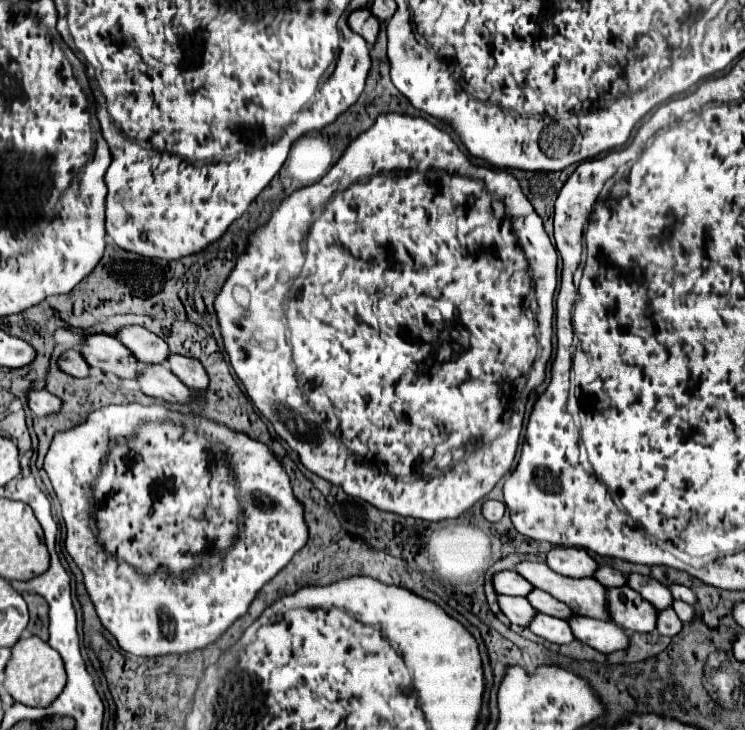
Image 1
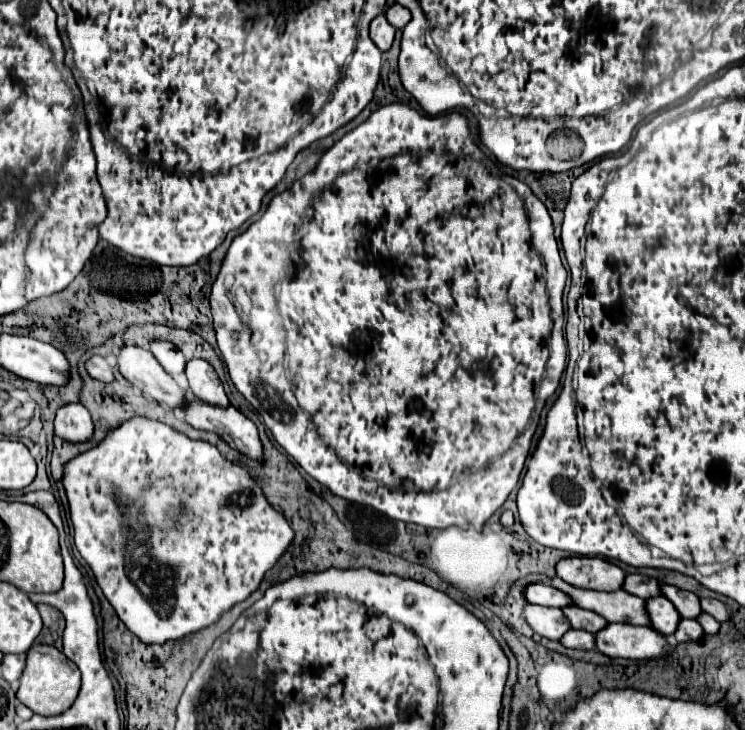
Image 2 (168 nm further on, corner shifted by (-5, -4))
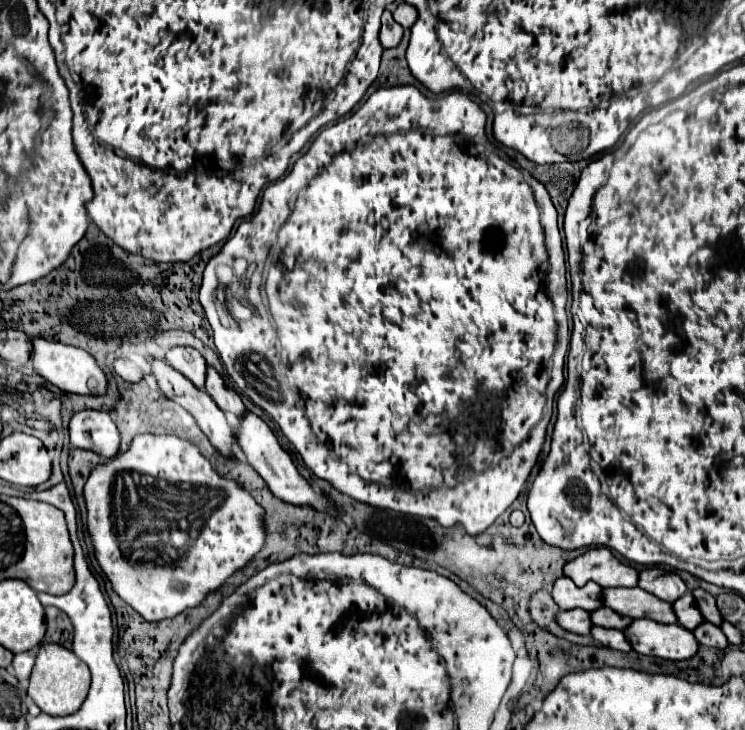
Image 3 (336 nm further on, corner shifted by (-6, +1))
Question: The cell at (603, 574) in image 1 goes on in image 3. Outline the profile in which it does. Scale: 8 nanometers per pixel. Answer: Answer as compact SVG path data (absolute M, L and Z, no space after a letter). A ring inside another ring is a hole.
M664 567L644 569L640 573L638 587L642 587L644 591L650 591L652 595L656 595L668 603L674 603L678 597L682 597L686 593L684 581L674 571L664 569Z

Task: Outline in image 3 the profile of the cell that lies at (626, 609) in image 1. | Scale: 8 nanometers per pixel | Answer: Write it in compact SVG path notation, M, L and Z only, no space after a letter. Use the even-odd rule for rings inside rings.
M690 593L682 595L682 599L678 599L674 603L674 611L678 615L678 623L690 631L694 631L700 623L704 623L704 617L700 613L700 609L696 607L696 601Z

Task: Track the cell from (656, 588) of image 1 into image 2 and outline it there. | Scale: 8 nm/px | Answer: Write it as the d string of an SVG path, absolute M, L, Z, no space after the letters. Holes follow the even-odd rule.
M661 584L661 594L671 600L671 604L677 608L679 616L681 618L695 618L701 614L701 606L699 606L699 598L697 594L693 592L685 592L685 590L679 590L671 584Z

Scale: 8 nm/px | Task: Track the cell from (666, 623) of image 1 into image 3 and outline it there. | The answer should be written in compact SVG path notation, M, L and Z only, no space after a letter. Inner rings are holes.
M702 623L702 627L696 627L694 637L706 647L718 647L718 649L728 647L728 639L722 633L722 629L712 625L712 623Z

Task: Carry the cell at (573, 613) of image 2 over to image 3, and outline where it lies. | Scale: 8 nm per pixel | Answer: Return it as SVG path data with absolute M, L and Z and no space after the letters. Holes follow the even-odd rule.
M600 607L598 611L590 613L590 617L594 619L594 625L612 627L612 629L620 629L620 631L624 631L624 629L634 621L632 617L620 615L620 613L616 613L614 609L610 609L610 607Z

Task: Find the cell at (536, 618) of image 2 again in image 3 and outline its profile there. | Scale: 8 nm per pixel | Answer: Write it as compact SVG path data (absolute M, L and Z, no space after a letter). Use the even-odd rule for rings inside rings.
M570 609L570 611L562 611L558 615L558 623L578 635L590 635L592 629L592 621L590 621L590 613L584 609Z

